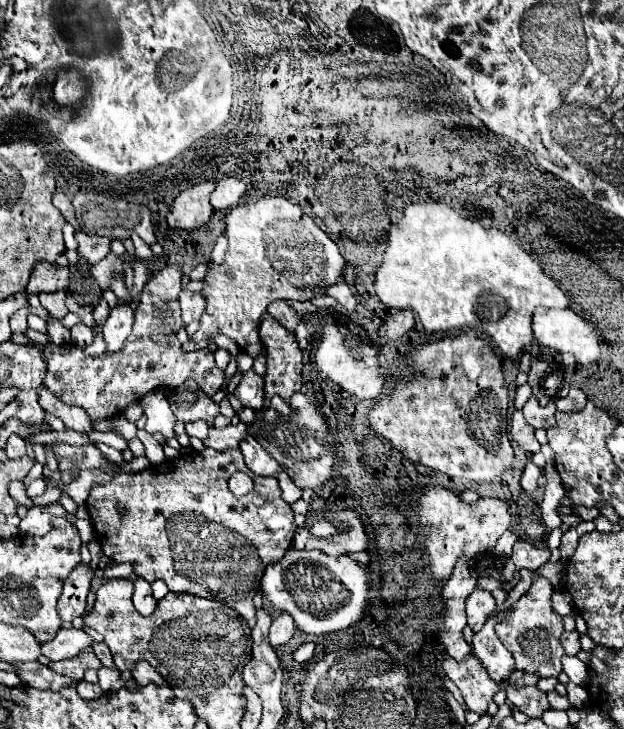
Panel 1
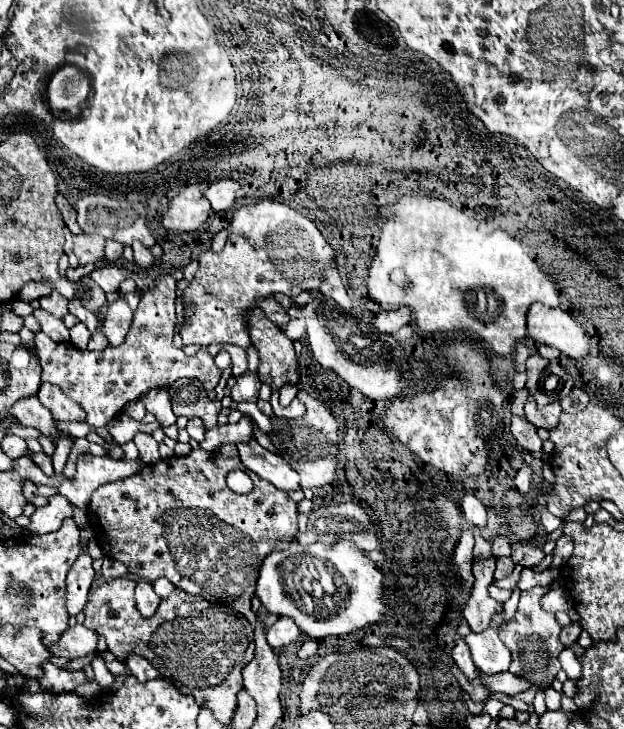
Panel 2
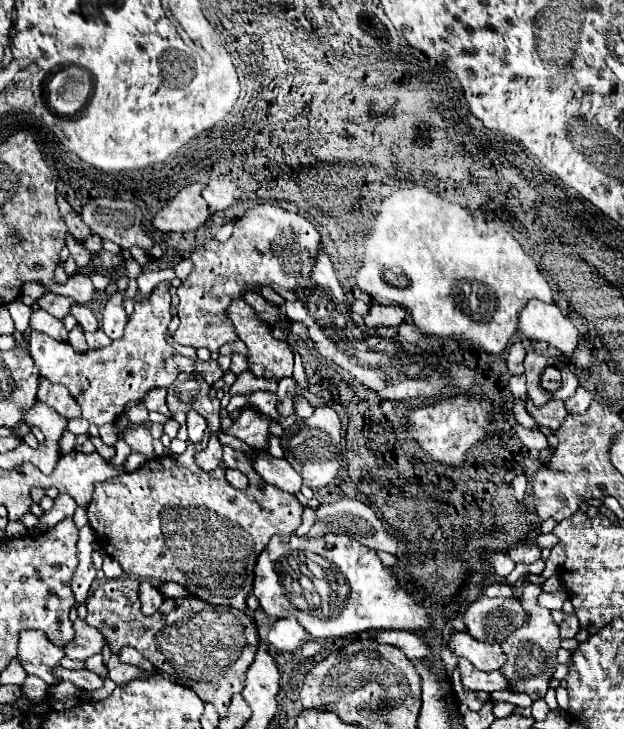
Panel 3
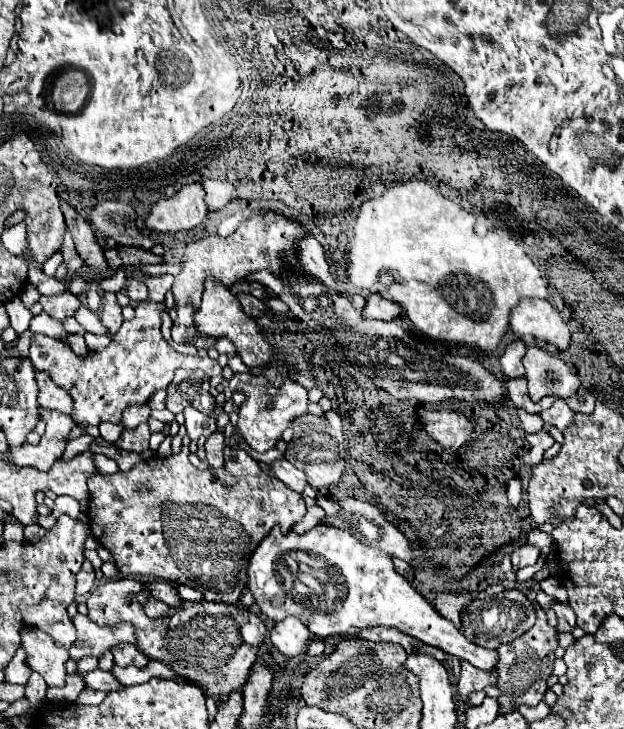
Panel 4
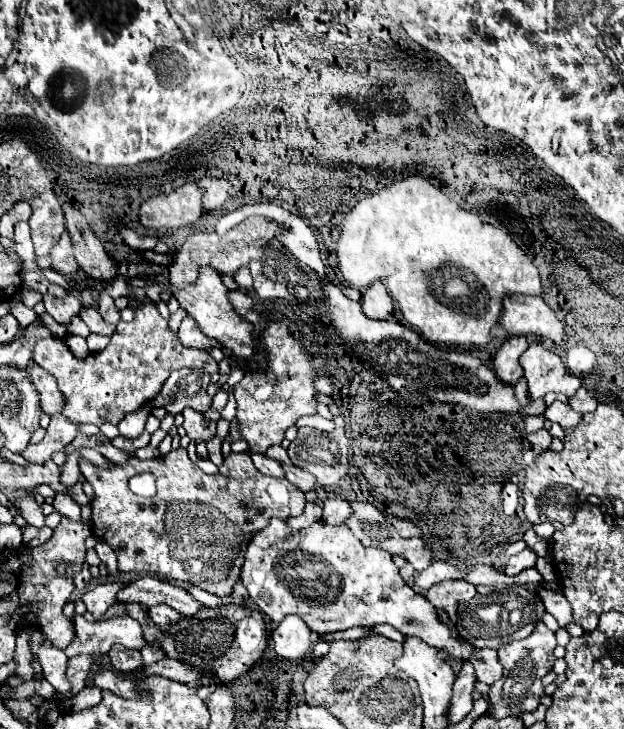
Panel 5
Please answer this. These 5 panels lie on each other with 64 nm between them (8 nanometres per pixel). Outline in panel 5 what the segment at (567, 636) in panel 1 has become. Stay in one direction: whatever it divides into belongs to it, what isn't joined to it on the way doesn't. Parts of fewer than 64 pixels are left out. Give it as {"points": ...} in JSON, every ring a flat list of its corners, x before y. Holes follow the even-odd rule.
{"points":[[538,586,538,596,542,598,546,612,550,612,558,620,560,628,564,628,572,622,572,608,560,592,550,592,550,590,544,590,544,588]]}

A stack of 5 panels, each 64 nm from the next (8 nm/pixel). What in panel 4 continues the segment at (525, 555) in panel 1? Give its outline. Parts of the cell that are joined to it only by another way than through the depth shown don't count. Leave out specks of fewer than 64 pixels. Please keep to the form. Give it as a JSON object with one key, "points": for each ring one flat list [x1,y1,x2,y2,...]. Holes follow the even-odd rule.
{"points":[[530,544,520,546,520,548,516,548,516,550,510,554,514,570,520,570,520,568,526,568,526,566,536,564,538,556,540,556,540,550,538,550,536,546,530,546]]}

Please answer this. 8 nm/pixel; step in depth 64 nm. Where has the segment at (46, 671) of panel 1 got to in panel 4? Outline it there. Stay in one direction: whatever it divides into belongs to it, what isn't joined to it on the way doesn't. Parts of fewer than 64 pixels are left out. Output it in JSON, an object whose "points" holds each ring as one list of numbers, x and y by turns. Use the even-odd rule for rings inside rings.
{"points":[[92,670,92,672,86,672,82,676,84,684,88,688,94,688,94,690,104,690,104,692,110,692,110,690,116,690,116,688,122,688,122,684,118,684,114,680,114,676,106,670]]}

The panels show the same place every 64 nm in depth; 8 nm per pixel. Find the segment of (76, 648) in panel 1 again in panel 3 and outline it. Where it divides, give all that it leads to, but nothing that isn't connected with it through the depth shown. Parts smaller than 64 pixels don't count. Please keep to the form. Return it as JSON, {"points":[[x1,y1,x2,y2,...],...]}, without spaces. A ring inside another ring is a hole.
{"points":[[78,618,74,622,74,630,76,630,74,638,66,646,62,646,62,650,64,650,64,654,68,658,72,658,72,660,86,660,86,658,90,658,94,654,100,654,100,650,102,650,106,640,104,640,104,636,96,628,88,626,84,620]]}

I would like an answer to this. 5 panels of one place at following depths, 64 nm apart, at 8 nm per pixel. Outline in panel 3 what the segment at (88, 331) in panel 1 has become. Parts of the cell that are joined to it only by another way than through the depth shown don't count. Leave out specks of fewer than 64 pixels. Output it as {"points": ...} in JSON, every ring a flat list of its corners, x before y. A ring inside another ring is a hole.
{"points":[[76,326,76,328,70,330,70,338,68,338,68,342,70,342,72,348,78,350,78,352,88,350,88,346,86,346,86,338,84,338,84,330,82,330,80,326]]}

